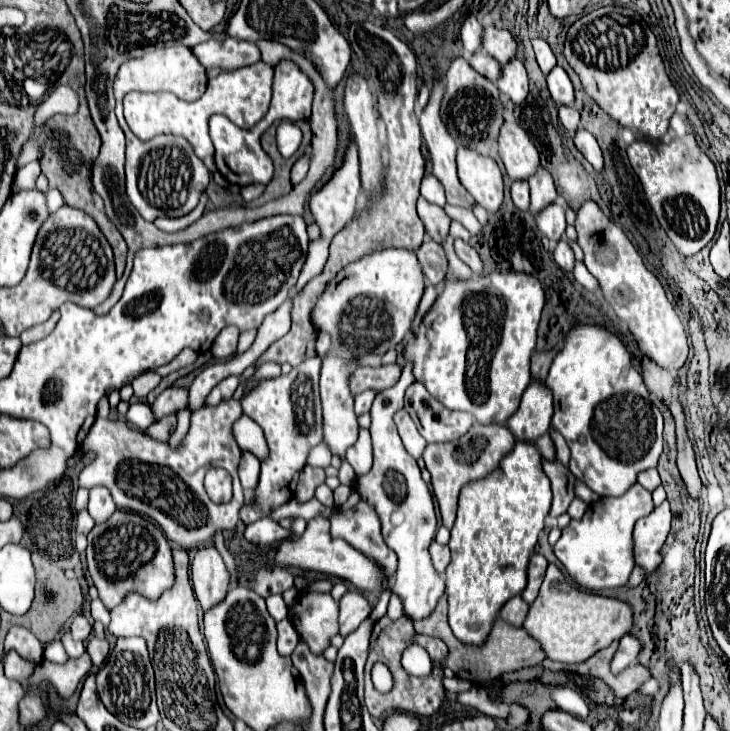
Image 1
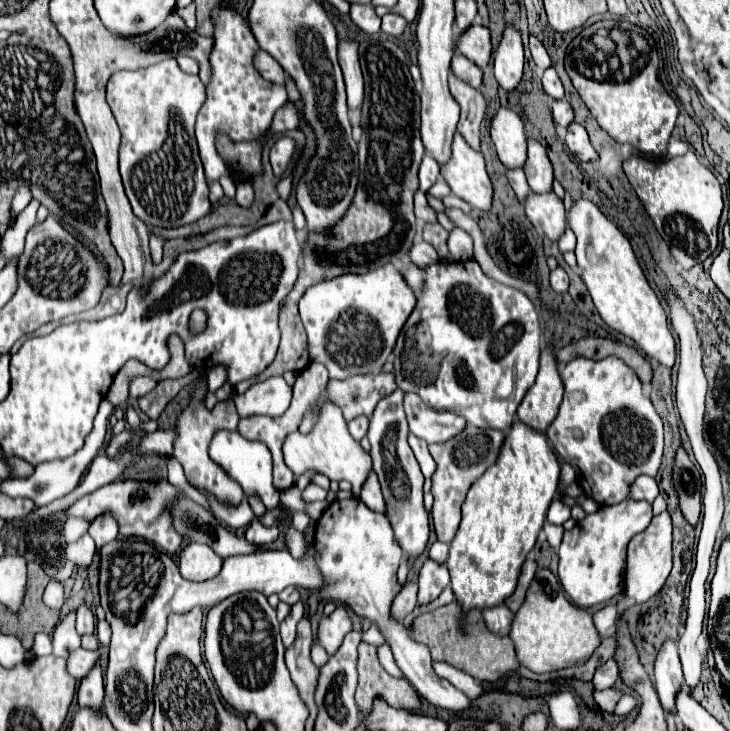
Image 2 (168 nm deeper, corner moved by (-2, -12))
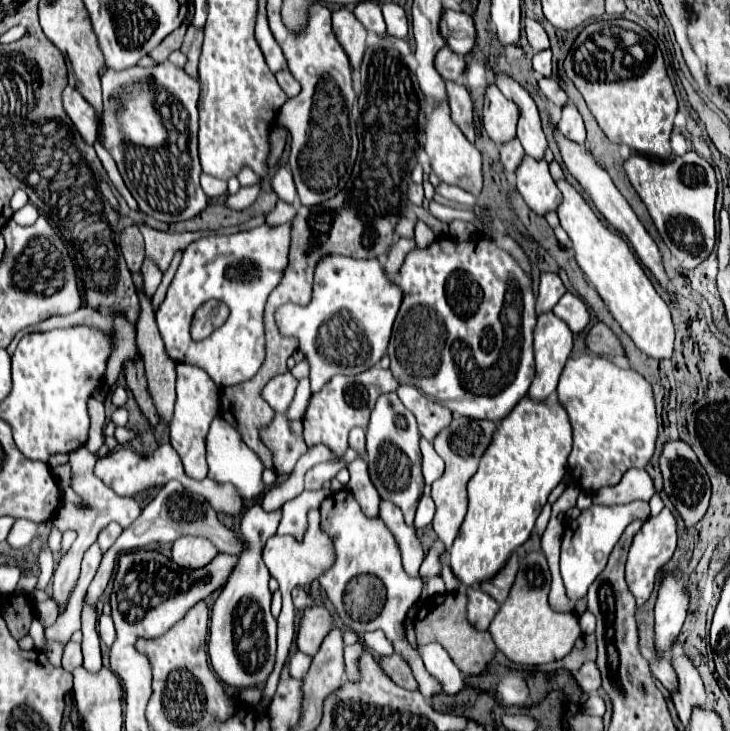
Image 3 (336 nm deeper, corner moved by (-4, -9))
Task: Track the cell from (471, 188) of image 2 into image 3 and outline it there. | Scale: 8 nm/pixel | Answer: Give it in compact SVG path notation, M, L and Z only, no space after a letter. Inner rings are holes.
M440 101L440 103L432 109L432 113L426 117L424 133L426 133L424 149L426 149L428 157L430 157L432 171L434 171L444 183L458 185L458 187L462 187L464 191L468 191L468 193L472 193L472 195L478 195L480 189L482 189L482 157L480 157L480 151L464 137L464 133L458 129L458 125L454 125L446 101Z

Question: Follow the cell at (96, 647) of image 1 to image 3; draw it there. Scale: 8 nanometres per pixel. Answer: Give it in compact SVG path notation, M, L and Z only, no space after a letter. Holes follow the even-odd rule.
M66 643L64 655L62 655L62 667L66 671L74 671L82 663L82 653L80 653L80 643Z

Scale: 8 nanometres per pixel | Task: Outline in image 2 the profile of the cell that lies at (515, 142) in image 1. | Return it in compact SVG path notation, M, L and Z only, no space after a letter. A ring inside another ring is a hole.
M508 108L498 110L498 114L492 118L490 136L496 146L498 158L506 170L522 168L526 164L528 138L524 132L524 124L514 110Z

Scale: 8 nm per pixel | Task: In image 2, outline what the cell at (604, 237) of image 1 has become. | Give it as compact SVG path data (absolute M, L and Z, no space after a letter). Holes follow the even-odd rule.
M590 200L574 202L566 218L578 238L578 268L582 268L582 280L590 290L600 318L612 330L632 338L654 360L672 368L676 362L676 340L668 316L634 256L630 240Z

